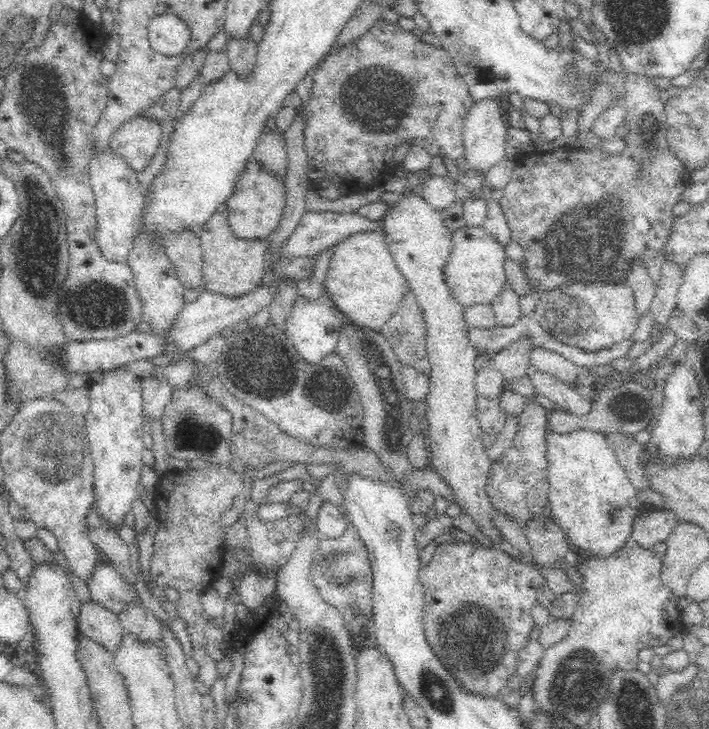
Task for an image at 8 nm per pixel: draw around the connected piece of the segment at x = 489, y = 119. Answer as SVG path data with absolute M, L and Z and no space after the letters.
M484 99L472 105L468 116L464 119L460 138L462 156L470 172L484 174L491 166L509 155L505 142L507 129L506 114L498 107L495 99Z

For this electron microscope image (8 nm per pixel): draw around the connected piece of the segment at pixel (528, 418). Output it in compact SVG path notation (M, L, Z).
M536 401L528 402L524 411L518 415L520 430L514 437L513 446L502 455L499 463L492 463L487 478L487 493L491 504L522 524L524 520L547 509L547 436L550 413L542 404Z

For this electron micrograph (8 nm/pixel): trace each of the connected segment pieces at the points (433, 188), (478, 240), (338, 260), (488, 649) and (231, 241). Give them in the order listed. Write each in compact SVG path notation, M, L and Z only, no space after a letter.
M432 175L420 185L418 190L430 207L441 213L458 201L455 183L448 176Z
M464 224L451 233L452 244L448 258L441 267L443 282L448 288L450 298L463 309L472 306L490 305L505 284L504 247L482 227L473 227Z
M372 231L347 236L333 246L324 284L336 305L352 318L354 324L366 326L369 330L380 330L386 321L401 310L404 296L411 291L406 276L400 273L391 253L387 237Z
M445 542L436 547L432 560L419 571L419 577L425 596L425 633L434 654L468 690L502 694L508 678L516 671L518 651L534 625L530 610L537 602L535 592L543 582L542 576L532 566L513 559L499 547Z
M218 204L218 208L204 222L199 223L197 233L203 250L201 282L208 291L222 294L231 300L242 300L248 294L260 290L265 274L266 241L242 241L234 237L228 229L226 204Z

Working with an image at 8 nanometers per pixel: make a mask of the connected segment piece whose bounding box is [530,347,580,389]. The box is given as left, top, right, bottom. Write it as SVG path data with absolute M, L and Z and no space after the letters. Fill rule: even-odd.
M535 348L532 355L530 355L531 364L547 370L553 374L558 380L565 382L570 388L576 388L578 384L578 373L580 368L577 364L564 358L562 355L543 350L542 348Z

